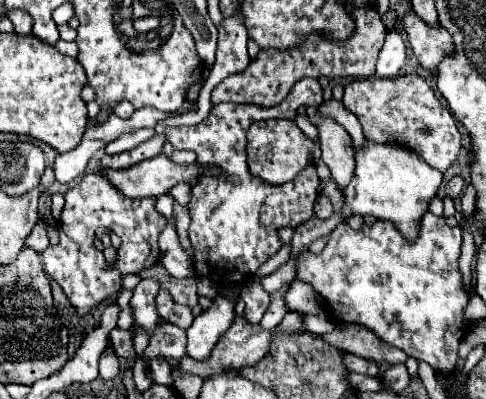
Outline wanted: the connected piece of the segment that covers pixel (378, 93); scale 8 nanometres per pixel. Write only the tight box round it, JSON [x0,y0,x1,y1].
[344,75,460,171]

